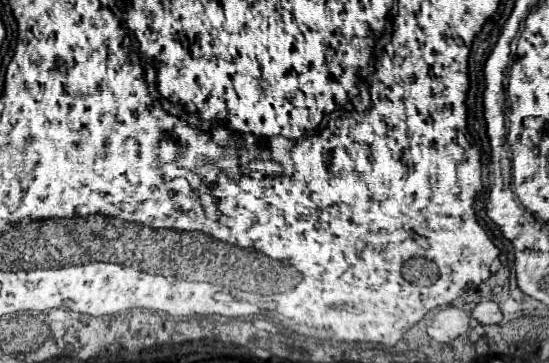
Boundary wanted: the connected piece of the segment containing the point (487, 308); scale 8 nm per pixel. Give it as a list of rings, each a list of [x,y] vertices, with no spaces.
[[[488,300],[488,302],[476,304],[476,308],[472,310],[472,318],[476,318],[480,324],[500,324],[502,312],[496,302]]]

